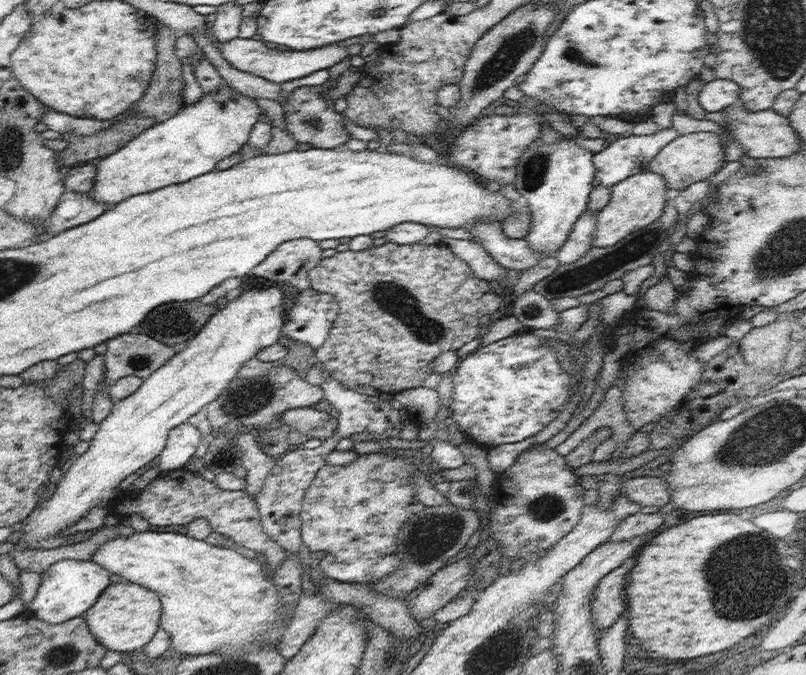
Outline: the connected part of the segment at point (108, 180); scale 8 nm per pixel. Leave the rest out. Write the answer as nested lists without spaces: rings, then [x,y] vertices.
[[[224,82],[218,90],[204,92],[196,103],[184,104],[176,116],[156,122],[129,140],[124,148],[101,158],[90,196],[110,208],[128,197],[186,183],[206,174],[223,158],[241,150],[249,140],[252,127],[260,121],[261,112],[254,98]]]

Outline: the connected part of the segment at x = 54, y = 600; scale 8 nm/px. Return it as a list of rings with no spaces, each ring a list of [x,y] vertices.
[[[64,559],[53,563],[40,575],[40,586],[27,613],[50,624],[62,624],[84,615],[93,604],[96,604],[102,591],[110,585],[111,573],[91,559],[87,561]]]

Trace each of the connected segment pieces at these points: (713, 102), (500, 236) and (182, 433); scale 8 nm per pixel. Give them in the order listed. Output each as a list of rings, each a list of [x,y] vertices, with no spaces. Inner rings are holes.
[[[717,78],[701,87],[699,104],[707,112],[718,112],[739,99],[739,86],[733,80]]]
[[[476,222],[469,232],[473,240],[481,244],[502,268],[512,268],[517,271],[536,266],[546,258],[542,253],[530,249],[525,239],[513,239],[502,232],[501,222]]]
[[[188,422],[171,428],[167,436],[167,443],[159,454],[161,471],[182,469],[193,457],[200,439],[200,431]]]

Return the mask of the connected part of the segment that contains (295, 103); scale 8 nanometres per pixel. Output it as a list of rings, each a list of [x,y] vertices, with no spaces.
[[[327,80],[320,86],[310,86],[304,84],[298,87],[283,104],[285,114],[285,128],[290,132],[297,142],[302,144],[312,144],[316,148],[341,148],[349,140],[346,130],[345,113],[338,113],[334,109],[334,101],[324,98],[334,86],[331,80]]]

